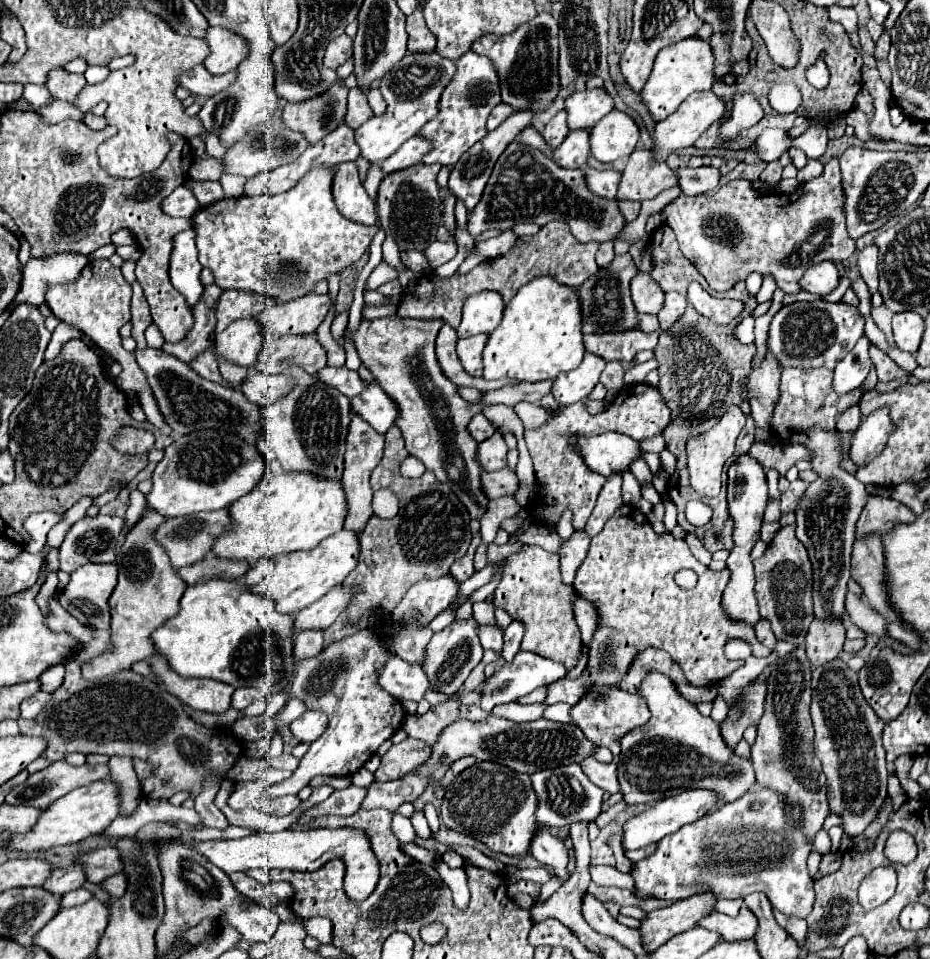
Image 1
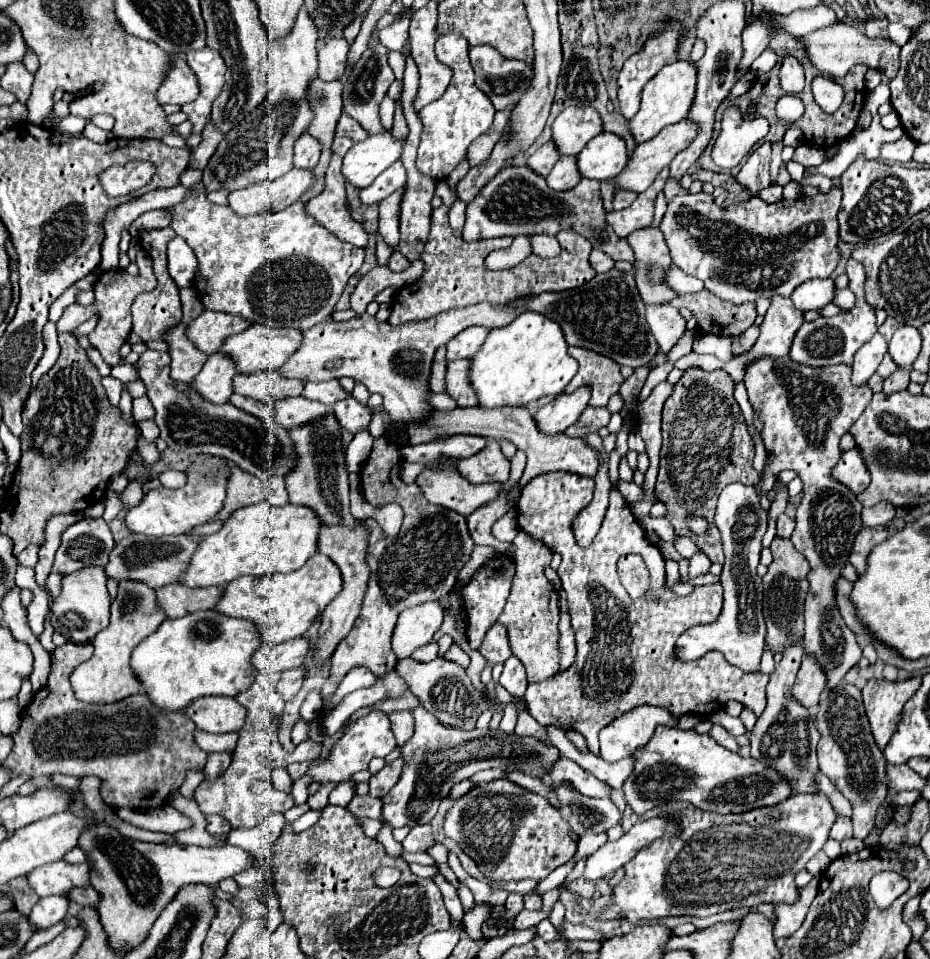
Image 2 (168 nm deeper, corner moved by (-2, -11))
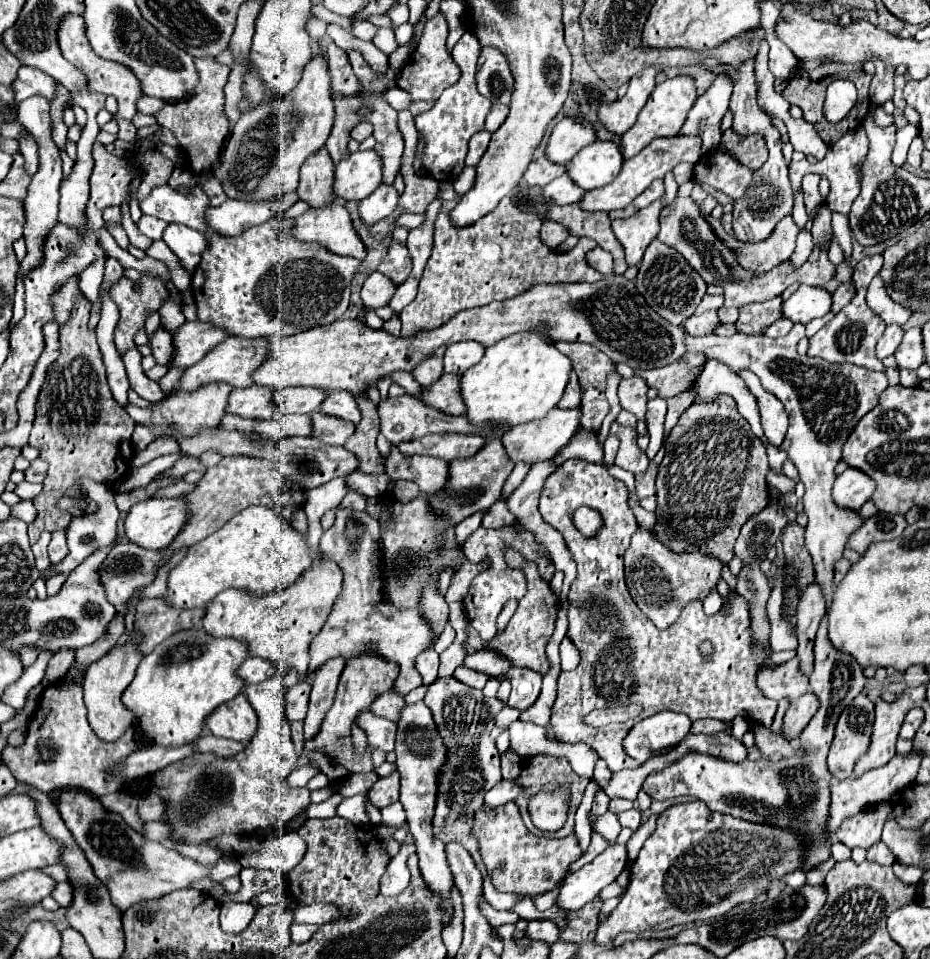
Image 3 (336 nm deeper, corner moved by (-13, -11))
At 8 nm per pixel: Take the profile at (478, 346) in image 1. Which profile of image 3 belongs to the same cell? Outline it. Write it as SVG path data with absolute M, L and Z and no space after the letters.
M442 374L434 386L426 388L422 402L446 414L466 414L466 404L462 402L462 394L458 394L458 378L456 374Z

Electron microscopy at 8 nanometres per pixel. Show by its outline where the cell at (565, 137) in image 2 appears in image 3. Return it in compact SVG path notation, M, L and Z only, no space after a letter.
M564 118L562 122L556 124L556 128L548 140L546 156L552 162L568 164L570 158L574 158L574 154L578 154L578 150L594 144L596 138L598 138L596 130L588 120Z

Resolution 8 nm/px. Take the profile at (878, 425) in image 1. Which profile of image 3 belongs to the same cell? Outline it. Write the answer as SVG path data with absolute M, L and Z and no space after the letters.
M846 468L834 482L834 502L842 508L860 510L864 502L868 502L874 494L874 480L862 470Z

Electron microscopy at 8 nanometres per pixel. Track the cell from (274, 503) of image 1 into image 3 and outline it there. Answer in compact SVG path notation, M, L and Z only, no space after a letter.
M250 506L226 522L222 530L188 550L186 558L168 574L168 594L164 598L176 608L200 608L226 588L246 588L254 594L266 594L294 584L310 564L312 556L302 532L292 528L276 510Z

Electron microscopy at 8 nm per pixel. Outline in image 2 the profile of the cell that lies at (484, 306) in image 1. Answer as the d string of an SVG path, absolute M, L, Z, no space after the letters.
M473 326L473 328L459 332L451 342L447 342L447 354L445 354L447 362L471 358L479 350L479 346L487 338L487 334L489 334L489 330L481 328L481 326Z

